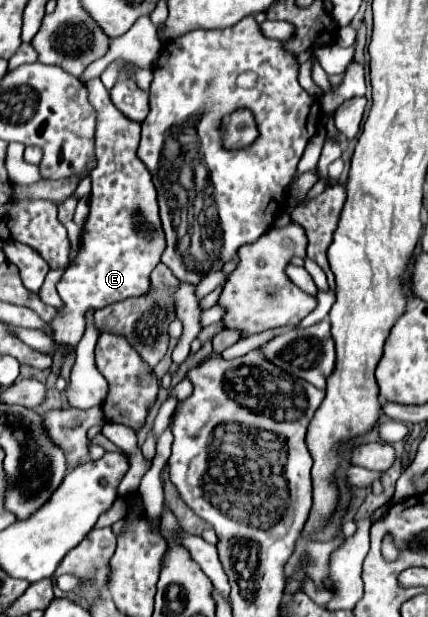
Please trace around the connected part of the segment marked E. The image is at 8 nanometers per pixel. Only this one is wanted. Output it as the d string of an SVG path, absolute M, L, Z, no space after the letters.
M94 78L86 82L90 104L98 112L98 126L96 126L96 168L90 172L92 178L92 194L90 194L90 214L86 218L86 224L82 228L80 236L80 252L72 260L72 264L64 270L64 276L56 285L58 294L64 303L60 310L60 316L54 318L48 324L50 338L56 344L64 346L76 346L80 338L84 336L82 330L82 316L88 308L104 308L114 302L126 300L130 296L142 296L150 288L150 274L160 264L162 252L164 252L164 230L158 214L158 202L156 202L156 190L150 178L150 172L136 156L138 142L140 142L140 124L134 120L128 120L110 100L108 90L100 82L100 78Z

